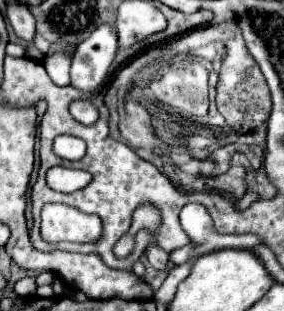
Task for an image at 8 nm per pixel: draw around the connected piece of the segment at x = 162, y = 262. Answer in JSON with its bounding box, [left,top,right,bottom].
[147,241,169,269]

